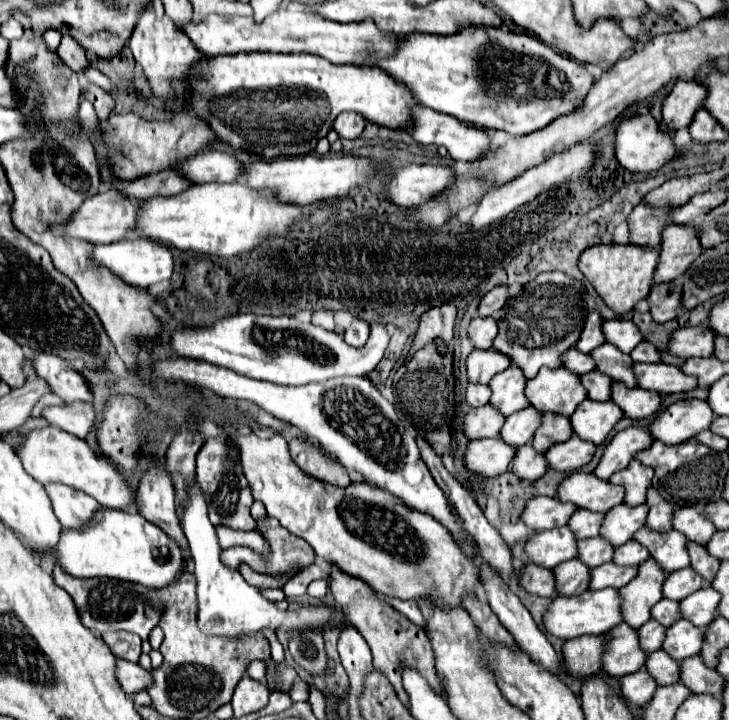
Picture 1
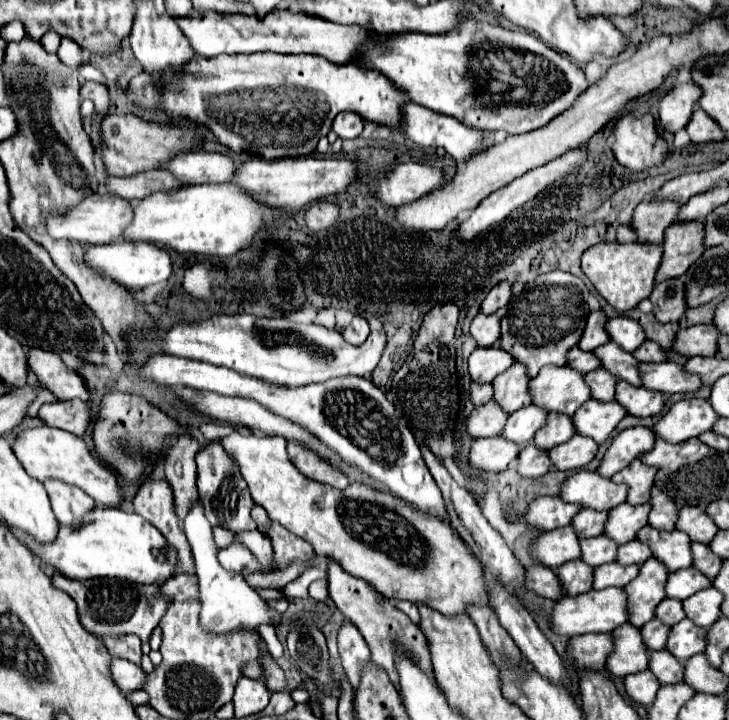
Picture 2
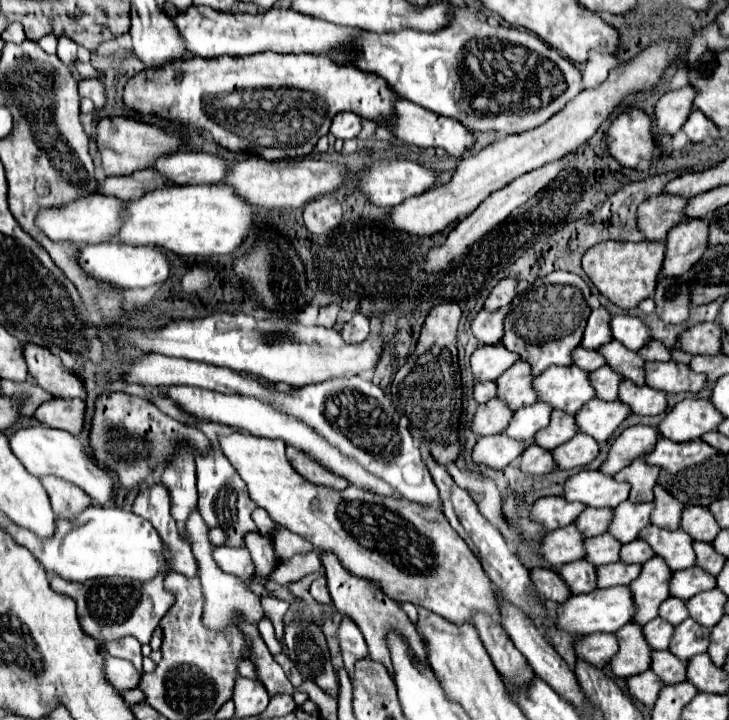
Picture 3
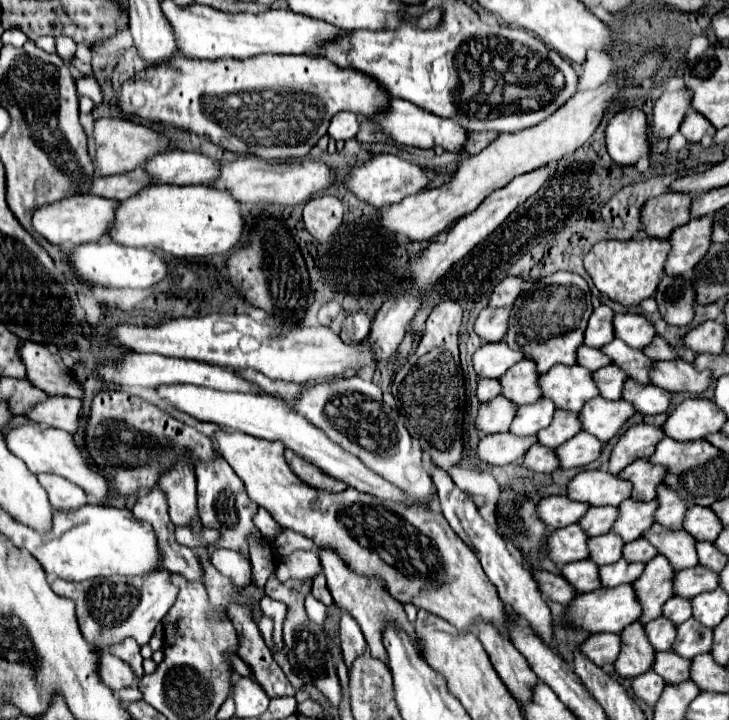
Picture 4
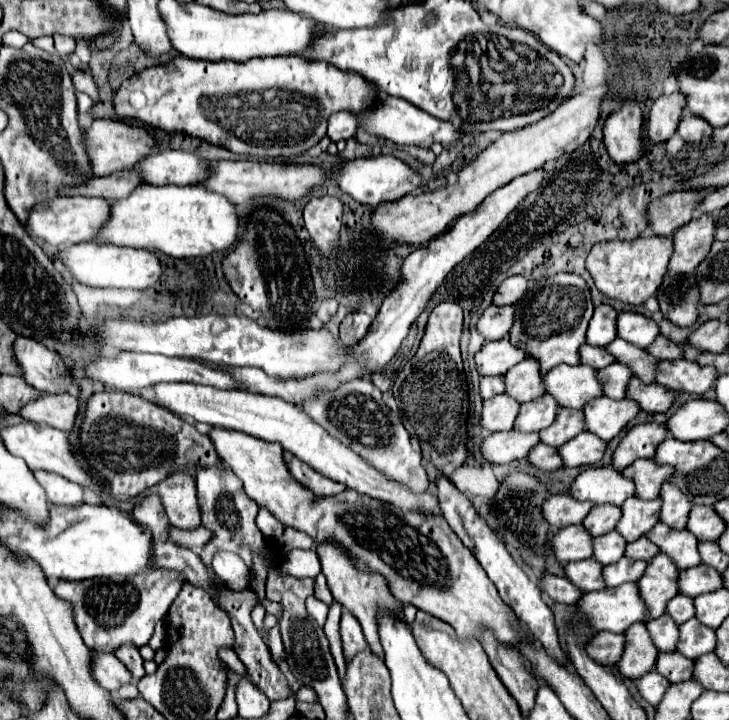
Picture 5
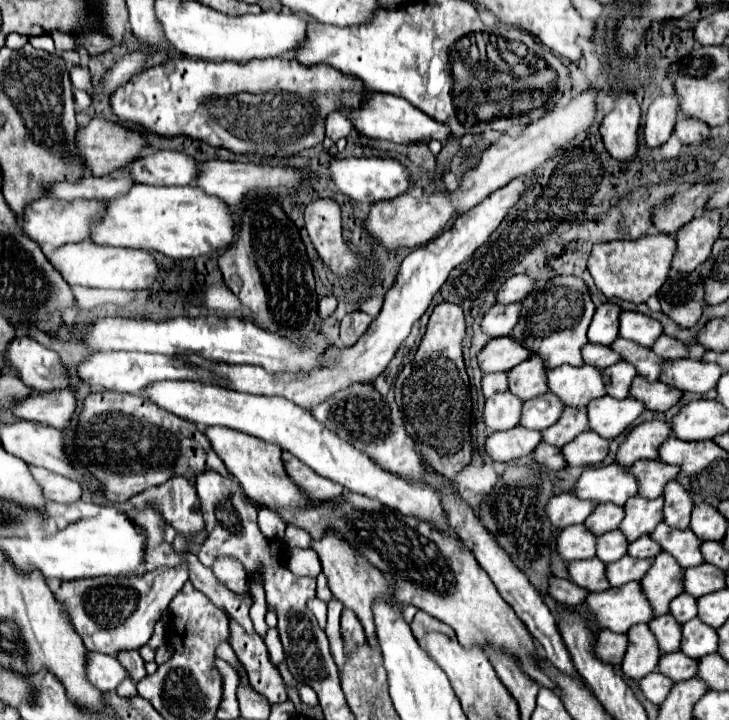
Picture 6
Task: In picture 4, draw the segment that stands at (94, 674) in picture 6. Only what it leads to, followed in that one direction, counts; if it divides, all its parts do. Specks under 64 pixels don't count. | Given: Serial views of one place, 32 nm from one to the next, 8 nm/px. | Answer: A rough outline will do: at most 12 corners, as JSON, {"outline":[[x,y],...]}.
{"outline":[[100,654],[100,678],[116,692],[136,682],[130,664]]}

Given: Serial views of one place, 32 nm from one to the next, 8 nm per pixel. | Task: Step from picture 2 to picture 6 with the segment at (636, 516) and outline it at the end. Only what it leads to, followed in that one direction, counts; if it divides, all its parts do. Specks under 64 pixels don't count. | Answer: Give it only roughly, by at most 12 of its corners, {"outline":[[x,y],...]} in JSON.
{"outline":[[632,496],[620,532],[628,542],[662,522],[662,498]]}

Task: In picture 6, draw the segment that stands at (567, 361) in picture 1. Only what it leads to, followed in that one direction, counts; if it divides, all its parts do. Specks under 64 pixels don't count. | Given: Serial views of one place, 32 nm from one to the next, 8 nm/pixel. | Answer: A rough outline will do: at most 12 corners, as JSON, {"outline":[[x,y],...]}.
{"outline":[[584,346],[584,364],[608,368],[622,358],[608,346]]}

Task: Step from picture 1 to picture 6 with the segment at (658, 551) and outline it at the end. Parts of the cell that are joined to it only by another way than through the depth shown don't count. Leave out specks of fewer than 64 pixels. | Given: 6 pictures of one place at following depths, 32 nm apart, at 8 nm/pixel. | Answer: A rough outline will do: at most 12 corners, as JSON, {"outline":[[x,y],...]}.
{"outline":[[660,522],[650,534],[682,570],[700,566],[702,542],[692,530]]}

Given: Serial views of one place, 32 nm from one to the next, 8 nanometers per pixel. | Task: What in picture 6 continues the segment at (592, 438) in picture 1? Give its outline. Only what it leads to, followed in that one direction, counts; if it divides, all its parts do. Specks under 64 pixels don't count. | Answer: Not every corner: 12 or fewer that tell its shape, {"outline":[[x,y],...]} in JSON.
{"outline":[[634,398],[592,400],[590,430],[612,440],[640,416]]}

